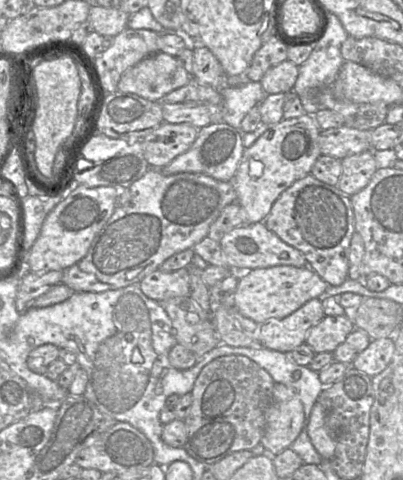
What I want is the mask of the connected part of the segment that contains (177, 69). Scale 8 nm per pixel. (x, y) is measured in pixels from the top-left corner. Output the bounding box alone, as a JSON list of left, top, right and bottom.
[117,52,191,101]

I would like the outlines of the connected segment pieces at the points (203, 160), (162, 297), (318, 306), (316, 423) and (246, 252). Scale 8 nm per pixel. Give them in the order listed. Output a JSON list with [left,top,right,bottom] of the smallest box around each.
[[160,122,244,181],[138,268,189,303],[258,298,325,353],[308,401,337,461],[218,222,308,270]]

